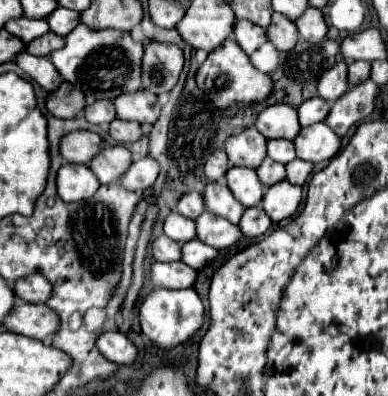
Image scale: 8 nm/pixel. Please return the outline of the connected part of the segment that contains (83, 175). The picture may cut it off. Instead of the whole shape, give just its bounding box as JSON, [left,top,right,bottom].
[57,163,101,203]

